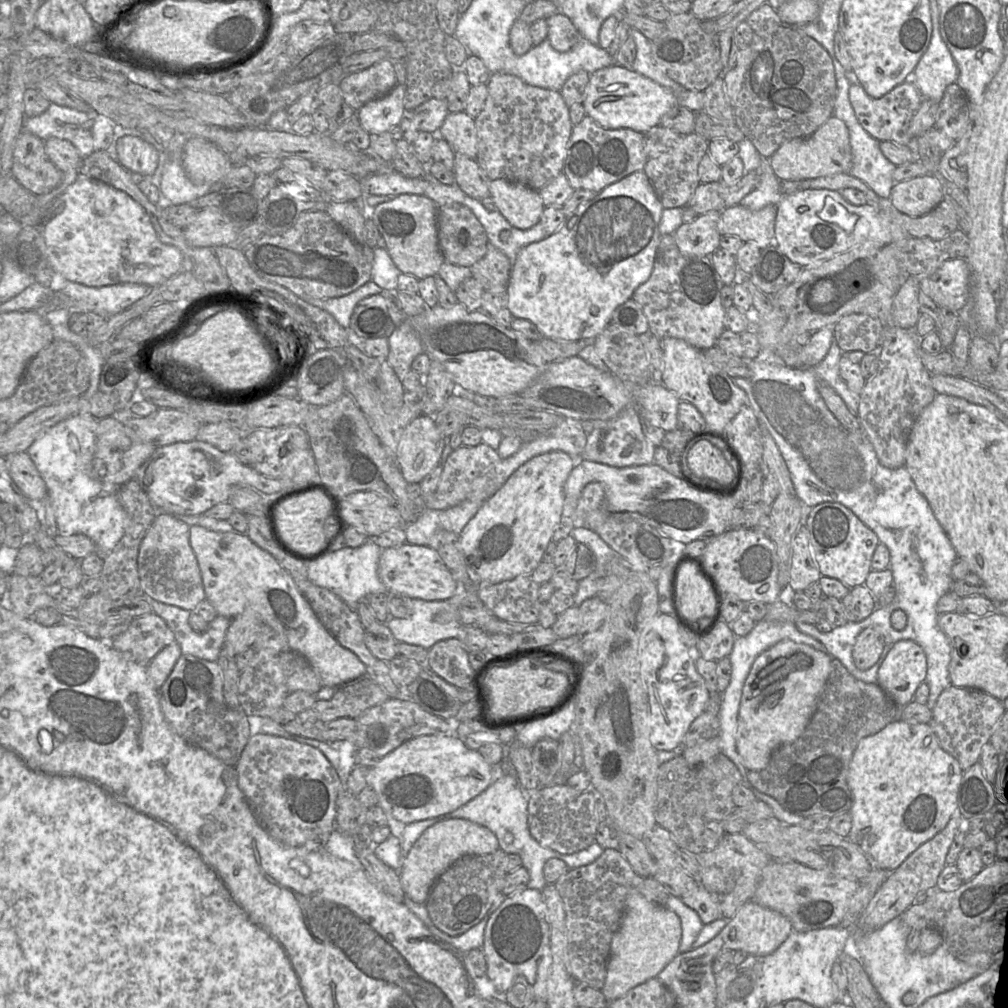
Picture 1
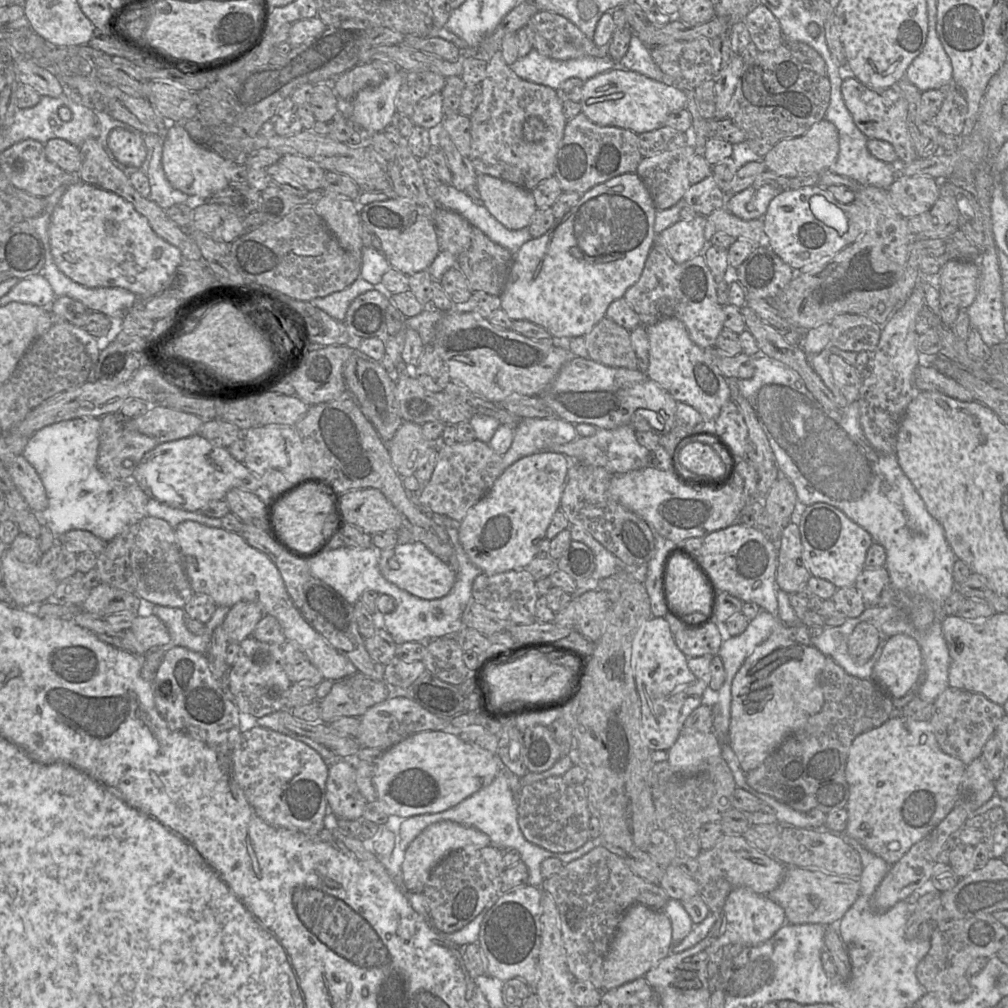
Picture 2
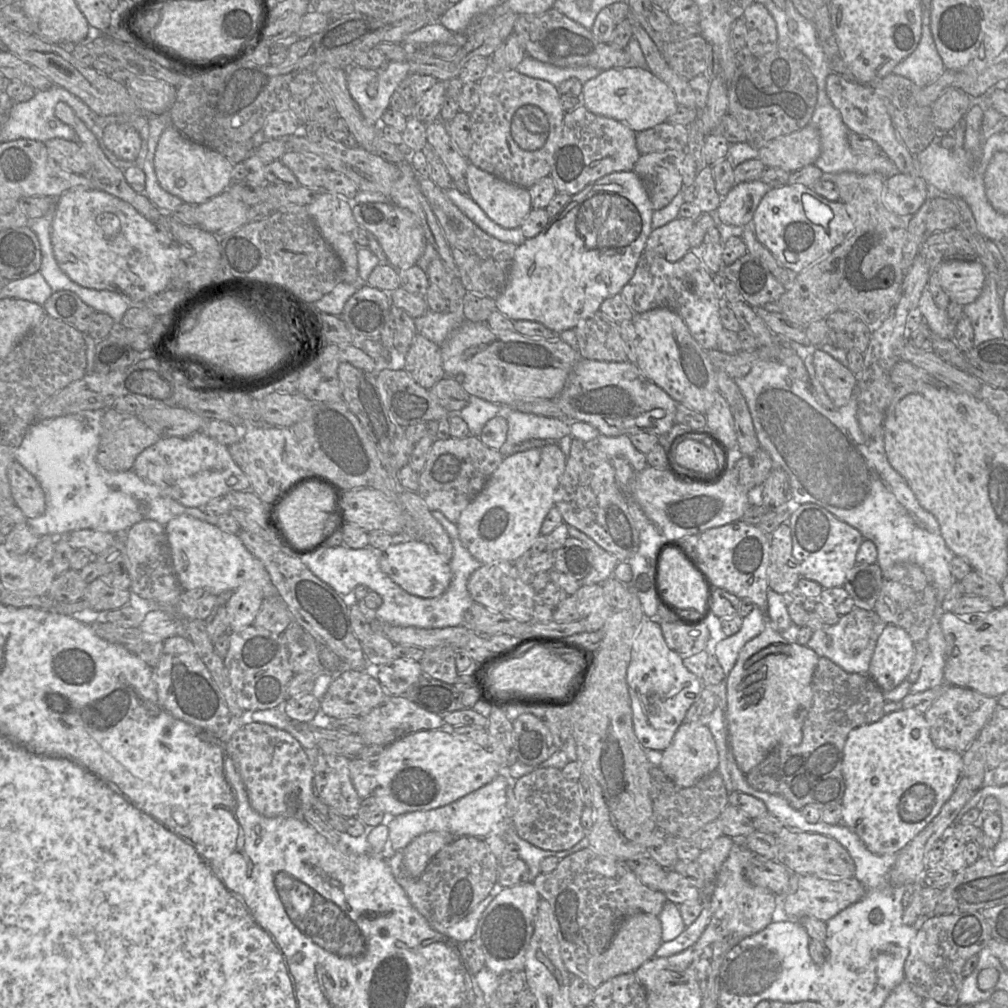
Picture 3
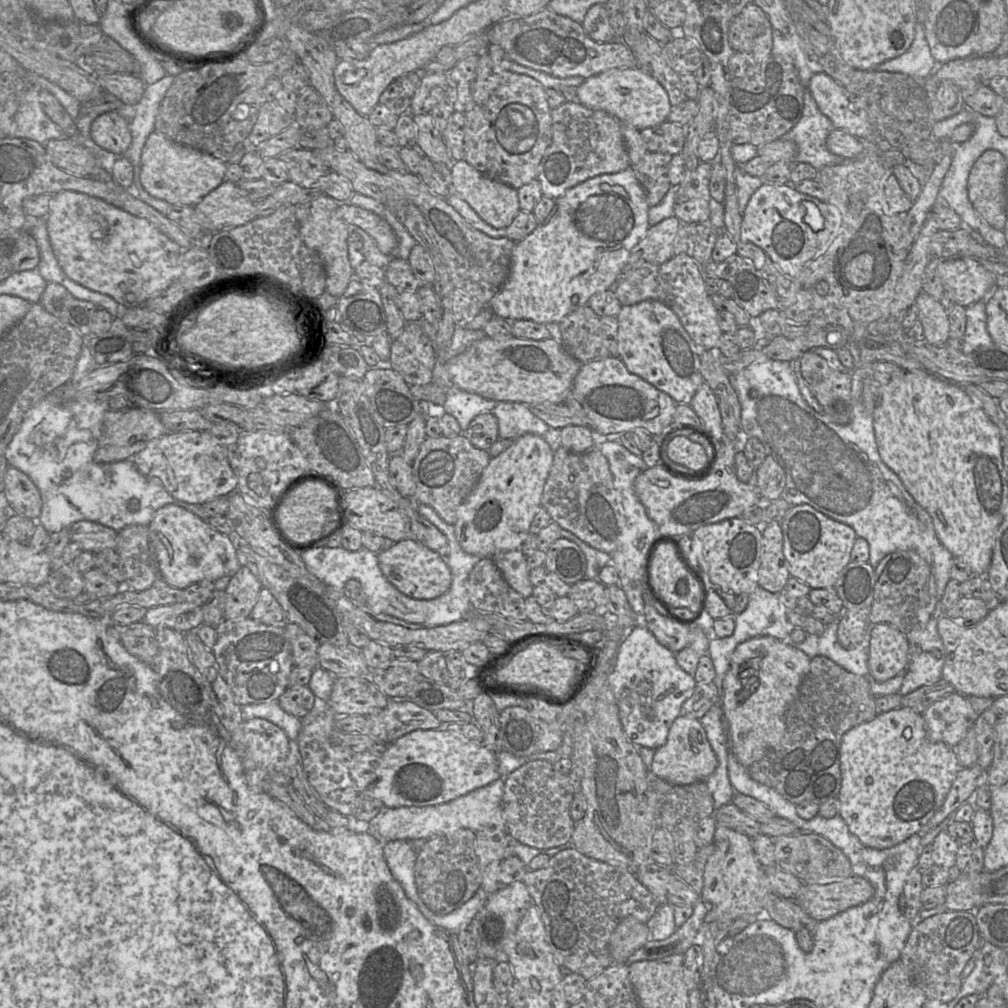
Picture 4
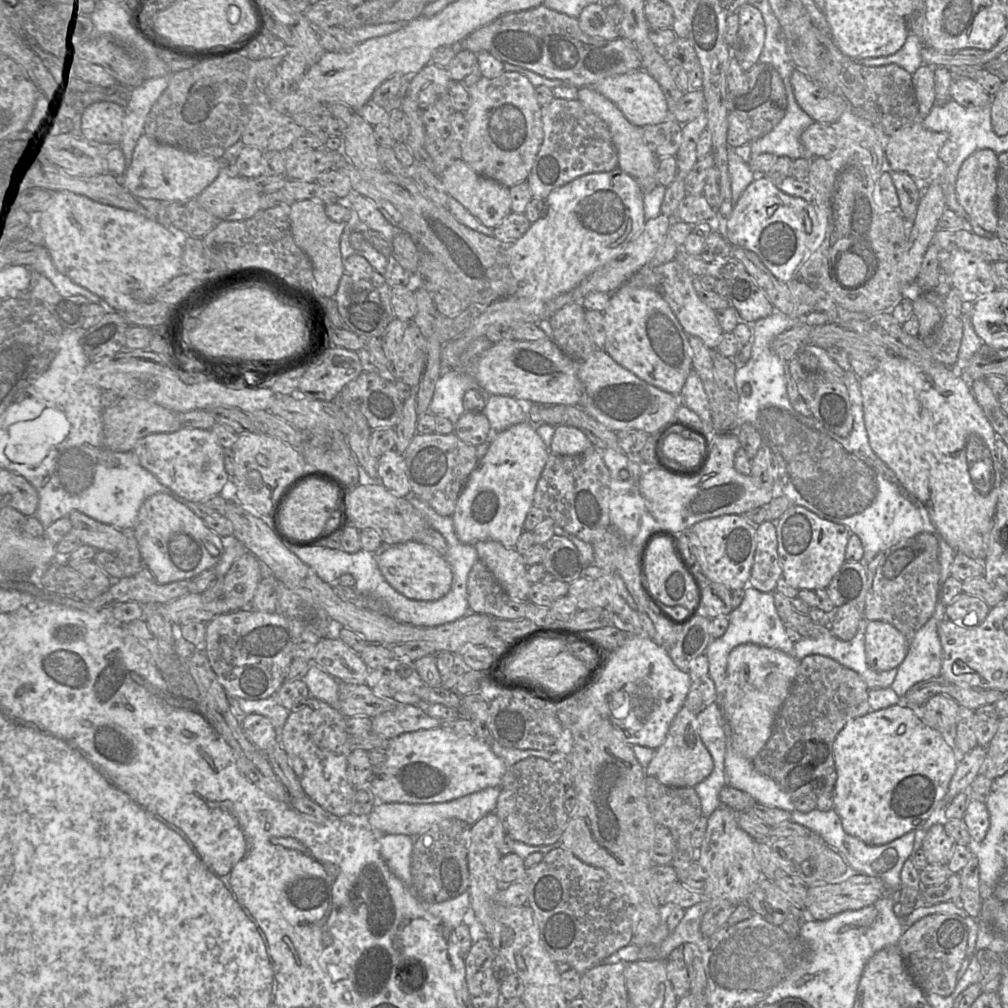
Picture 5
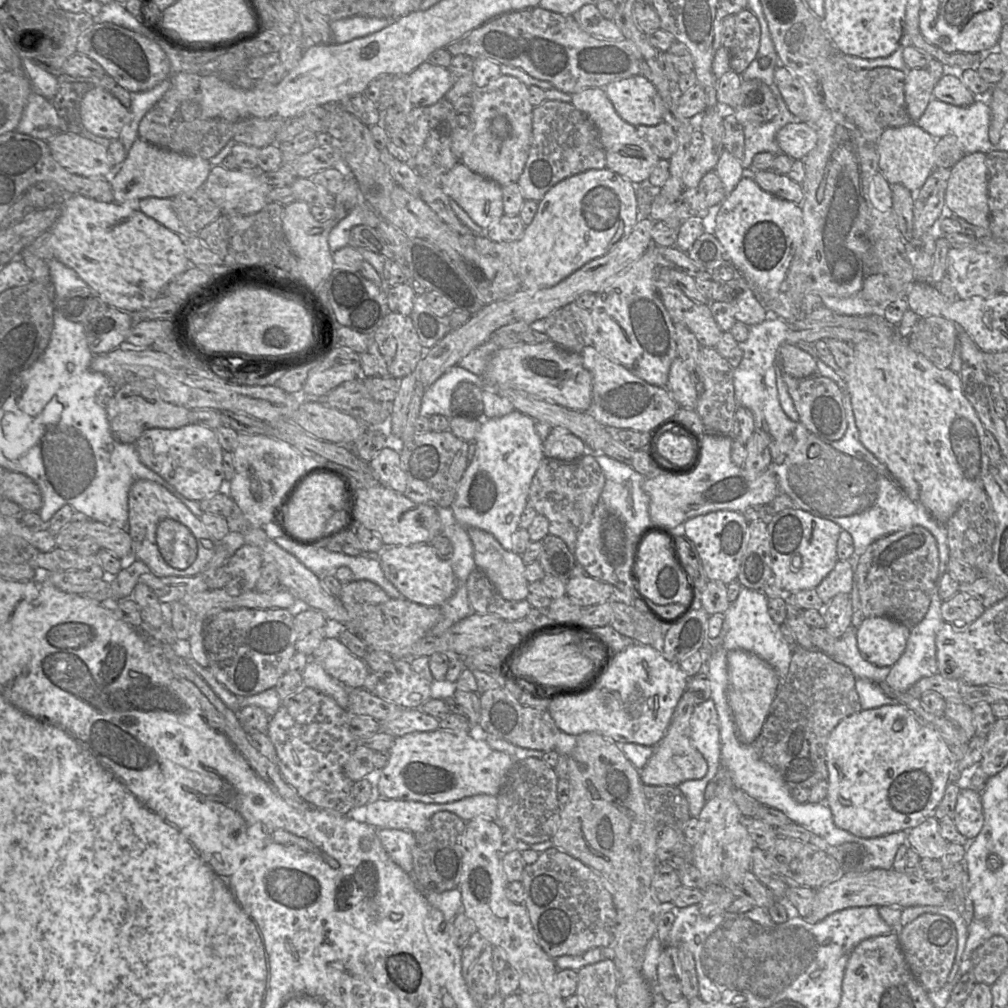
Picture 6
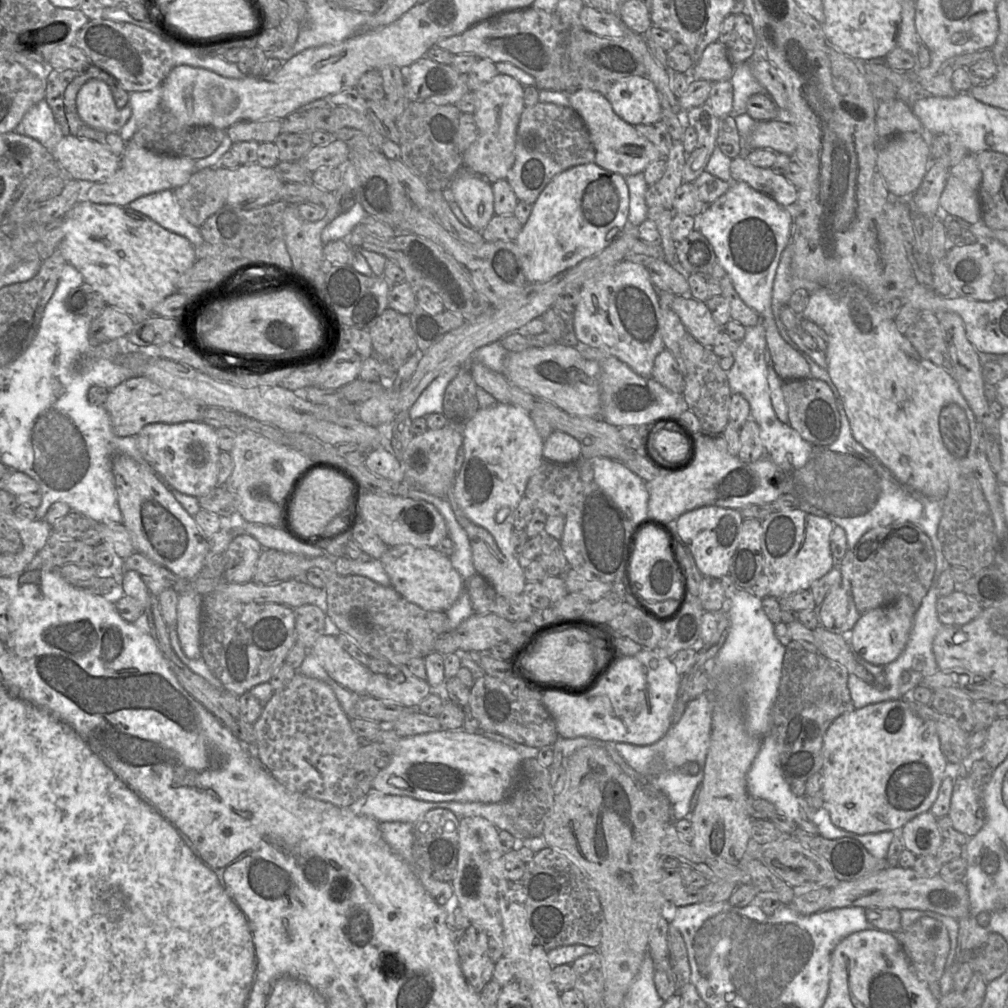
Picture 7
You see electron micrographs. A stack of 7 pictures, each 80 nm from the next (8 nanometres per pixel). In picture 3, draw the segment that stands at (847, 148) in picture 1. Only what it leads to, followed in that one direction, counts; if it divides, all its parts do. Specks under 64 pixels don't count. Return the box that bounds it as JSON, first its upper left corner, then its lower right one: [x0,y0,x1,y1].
[758,125,821,173]

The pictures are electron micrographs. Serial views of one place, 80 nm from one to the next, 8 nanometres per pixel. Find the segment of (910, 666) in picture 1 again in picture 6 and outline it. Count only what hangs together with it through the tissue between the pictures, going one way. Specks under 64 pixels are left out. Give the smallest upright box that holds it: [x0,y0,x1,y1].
[857,617,909,667]

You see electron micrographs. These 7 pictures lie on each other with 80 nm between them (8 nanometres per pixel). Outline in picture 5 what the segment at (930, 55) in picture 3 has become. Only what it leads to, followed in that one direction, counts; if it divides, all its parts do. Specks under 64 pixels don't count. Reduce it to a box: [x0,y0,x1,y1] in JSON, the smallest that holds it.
[857,33,923,74]

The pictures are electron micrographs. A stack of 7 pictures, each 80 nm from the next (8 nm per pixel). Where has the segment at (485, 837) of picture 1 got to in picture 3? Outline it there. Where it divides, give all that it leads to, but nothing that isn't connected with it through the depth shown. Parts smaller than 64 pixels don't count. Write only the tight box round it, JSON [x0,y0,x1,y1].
[403,832,455,878]

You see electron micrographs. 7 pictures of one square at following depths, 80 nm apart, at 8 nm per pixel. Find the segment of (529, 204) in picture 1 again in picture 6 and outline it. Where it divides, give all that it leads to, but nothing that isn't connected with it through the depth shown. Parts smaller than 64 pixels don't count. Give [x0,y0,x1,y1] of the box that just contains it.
[441,161,504,230]

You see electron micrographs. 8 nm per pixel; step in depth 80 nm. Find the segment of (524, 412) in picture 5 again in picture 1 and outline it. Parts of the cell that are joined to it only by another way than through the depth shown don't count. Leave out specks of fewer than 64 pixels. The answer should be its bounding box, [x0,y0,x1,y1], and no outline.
[493,418,586,492]

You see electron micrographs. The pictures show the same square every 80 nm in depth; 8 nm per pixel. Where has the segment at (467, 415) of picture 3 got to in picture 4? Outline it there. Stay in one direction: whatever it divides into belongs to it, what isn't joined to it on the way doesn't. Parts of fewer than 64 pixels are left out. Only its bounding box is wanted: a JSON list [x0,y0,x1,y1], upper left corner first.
[441,385,497,432]

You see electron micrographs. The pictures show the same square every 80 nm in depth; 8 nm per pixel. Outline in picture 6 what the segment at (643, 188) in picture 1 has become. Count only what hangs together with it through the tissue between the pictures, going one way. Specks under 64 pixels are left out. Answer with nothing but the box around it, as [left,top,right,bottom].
[514,168,638,290]

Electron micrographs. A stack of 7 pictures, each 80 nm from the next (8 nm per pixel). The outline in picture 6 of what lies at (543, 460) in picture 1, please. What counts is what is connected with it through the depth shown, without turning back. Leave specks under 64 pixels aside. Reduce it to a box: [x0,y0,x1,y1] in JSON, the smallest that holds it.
[451,410,544,551]

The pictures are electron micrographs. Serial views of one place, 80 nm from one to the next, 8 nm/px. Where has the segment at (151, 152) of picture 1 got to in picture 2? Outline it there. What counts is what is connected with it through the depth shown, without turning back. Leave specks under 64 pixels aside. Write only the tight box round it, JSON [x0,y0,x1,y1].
[107,128,146,168]

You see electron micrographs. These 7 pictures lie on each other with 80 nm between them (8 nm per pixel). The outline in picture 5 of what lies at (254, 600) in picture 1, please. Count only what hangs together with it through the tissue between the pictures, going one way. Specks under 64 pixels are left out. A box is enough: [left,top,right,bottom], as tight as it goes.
[133,493,224,584]

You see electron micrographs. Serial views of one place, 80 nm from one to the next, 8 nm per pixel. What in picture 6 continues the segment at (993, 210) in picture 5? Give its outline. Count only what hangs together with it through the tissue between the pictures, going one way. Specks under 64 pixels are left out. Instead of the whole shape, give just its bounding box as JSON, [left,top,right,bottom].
[945,152,990,230]

